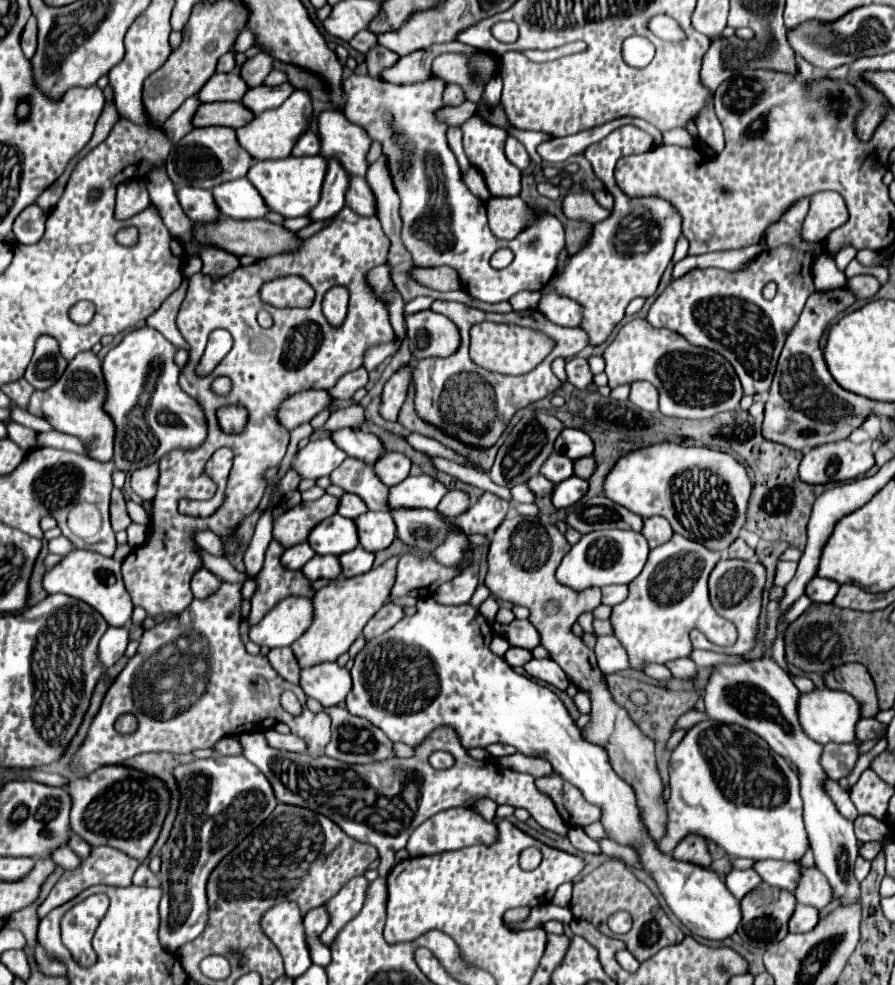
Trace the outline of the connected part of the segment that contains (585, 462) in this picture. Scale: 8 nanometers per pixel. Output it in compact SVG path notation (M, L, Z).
M586 456L586 458L580 458L580 460L574 460L574 474L578 478L584 478L588 480L596 470L596 460L592 456Z

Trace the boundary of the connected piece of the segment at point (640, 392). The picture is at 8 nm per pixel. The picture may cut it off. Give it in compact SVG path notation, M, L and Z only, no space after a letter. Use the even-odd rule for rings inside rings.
M634 382L630 402L634 402L646 412L658 412L658 390L648 382Z

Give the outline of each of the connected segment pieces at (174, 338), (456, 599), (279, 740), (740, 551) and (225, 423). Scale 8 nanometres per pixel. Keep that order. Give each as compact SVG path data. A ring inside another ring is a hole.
M184 276L180 288L176 288L176 290L162 302L162 306L160 306L154 314L150 314L150 316L146 318L146 324L148 324L150 328L162 332L162 334L164 334L172 344L176 344L178 348L188 348L188 346L184 344L184 338L180 336L178 328L176 328L176 322L174 322L174 320L176 320L176 314L178 314L178 308L180 308L180 304L184 302L186 290L188 290L188 276Z
M482 544L482 546L474 546L472 548L472 562L456 576L452 578L450 582L442 584L436 594L434 594L434 600L438 604L468 604L468 600L472 598L476 586L478 586L478 574L480 574L480 564L482 560L486 558L486 552L488 552L488 546Z
M274 728L264 730L262 734L264 734L264 738L266 738L268 746L278 748L278 750L288 750L288 752L304 752L304 748L306 748L306 744L304 744L300 738L296 738L296 736L292 736L292 734L280 734L280 732L276 732Z
M738 538L730 548L728 548L728 558L742 558L742 560L754 560L756 552L742 540Z
M240 406L220 408L218 420L220 420L220 426L224 428L224 432L240 432L246 424L246 412Z

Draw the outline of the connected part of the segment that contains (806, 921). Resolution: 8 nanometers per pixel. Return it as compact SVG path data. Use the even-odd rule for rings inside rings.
M798 904L788 928L790 932L810 932L816 924L818 924L818 910Z

